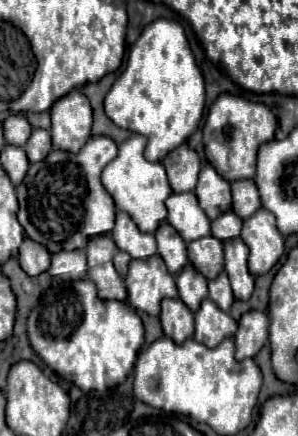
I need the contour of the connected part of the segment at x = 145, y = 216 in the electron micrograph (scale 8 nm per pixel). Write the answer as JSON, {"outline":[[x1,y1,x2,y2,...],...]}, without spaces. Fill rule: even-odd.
{"outline":[[131,134,123,144,119,144,119,154,111,160,101,174,103,188,113,196,115,208,127,212,141,232,153,234,167,218,165,200,171,196,171,186,161,162,147,162,143,158,147,138,141,134]]}

